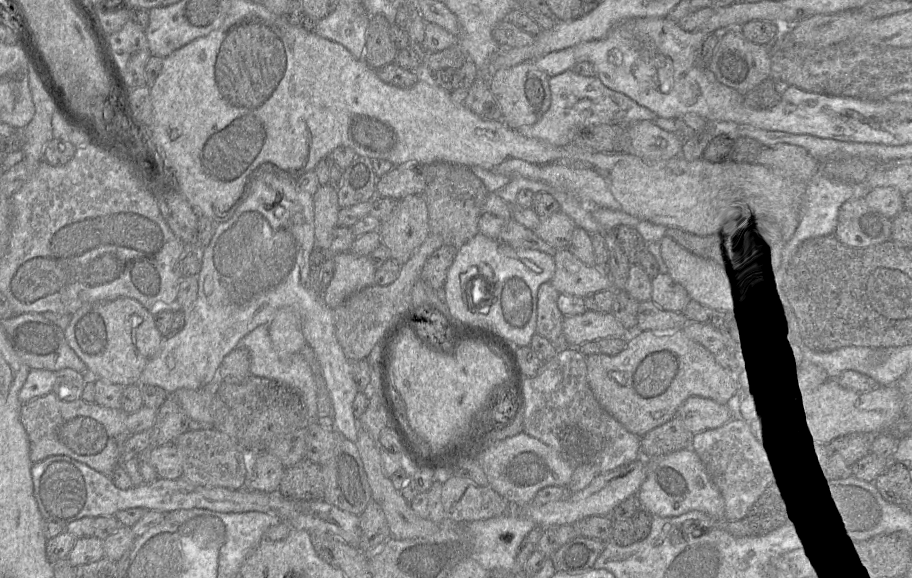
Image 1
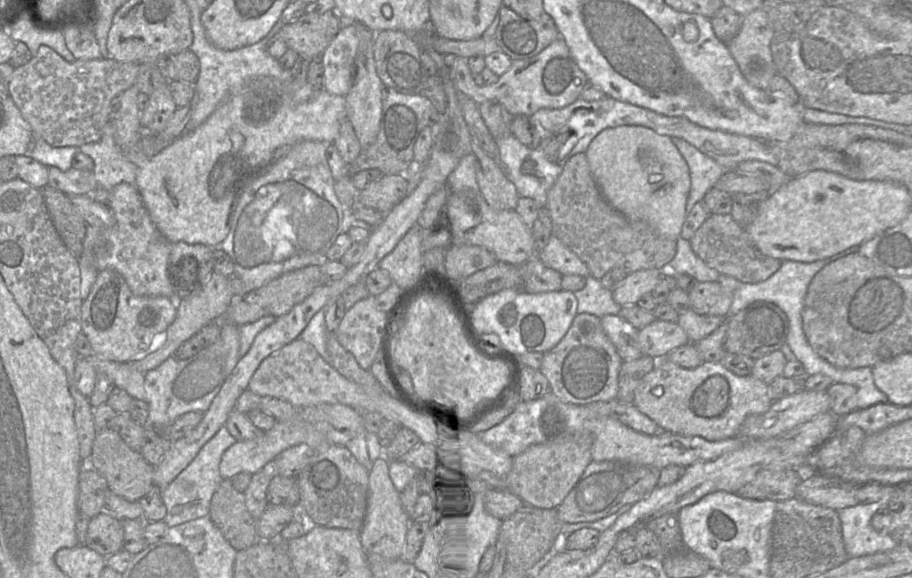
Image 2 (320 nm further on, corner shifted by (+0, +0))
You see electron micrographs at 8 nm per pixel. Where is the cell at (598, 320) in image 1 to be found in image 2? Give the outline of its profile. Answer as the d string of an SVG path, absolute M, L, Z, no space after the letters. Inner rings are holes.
M659 320L640 329L638 340L643 356L652 358L665 358L673 349L690 343L677 322Z

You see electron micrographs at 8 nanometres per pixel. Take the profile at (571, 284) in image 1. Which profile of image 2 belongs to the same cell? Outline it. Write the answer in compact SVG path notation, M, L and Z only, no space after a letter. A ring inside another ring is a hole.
M658 269L640 270L628 274L611 290L614 301L621 307L633 305L655 288L662 275Z

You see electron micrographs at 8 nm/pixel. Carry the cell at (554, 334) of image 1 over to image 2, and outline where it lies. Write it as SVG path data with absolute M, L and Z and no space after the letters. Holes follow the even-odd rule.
M578 313L565 336L551 350L544 353L539 369L547 378L551 394L573 405L616 400L618 377L624 361L606 335L601 320L595 315Z

